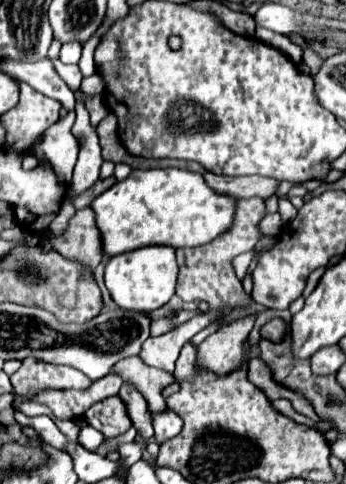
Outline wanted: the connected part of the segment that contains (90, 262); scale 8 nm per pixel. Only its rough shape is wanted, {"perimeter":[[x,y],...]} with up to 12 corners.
{"perimeter":[[91,208],[77,210],[63,236],[49,242],[93,272],[103,246]]}

